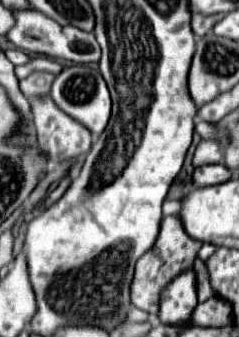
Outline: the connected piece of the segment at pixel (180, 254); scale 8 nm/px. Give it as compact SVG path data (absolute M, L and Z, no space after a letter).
M165 216L163 222L161 222L161 230L159 230L159 236L157 236L153 248L149 248L137 260L133 282L131 282L131 304L149 312L151 316L155 316L157 308L159 308L159 294L161 294L163 286L167 282L171 282L179 272L193 266L193 260L197 258L199 248L201 248L201 242L187 236L179 216Z

